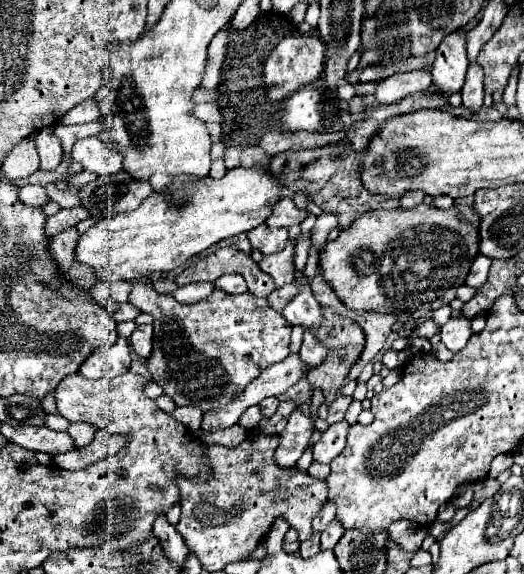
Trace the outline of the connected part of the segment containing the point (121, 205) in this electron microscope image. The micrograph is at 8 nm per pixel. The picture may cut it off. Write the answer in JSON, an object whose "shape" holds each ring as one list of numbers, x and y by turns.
{"shape":[[123,170,115,176,103,180,97,178,85,184,81,188,81,206,85,206,95,220,103,220,135,210,151,192,153,186,149,182,135,180,129,172]]}

